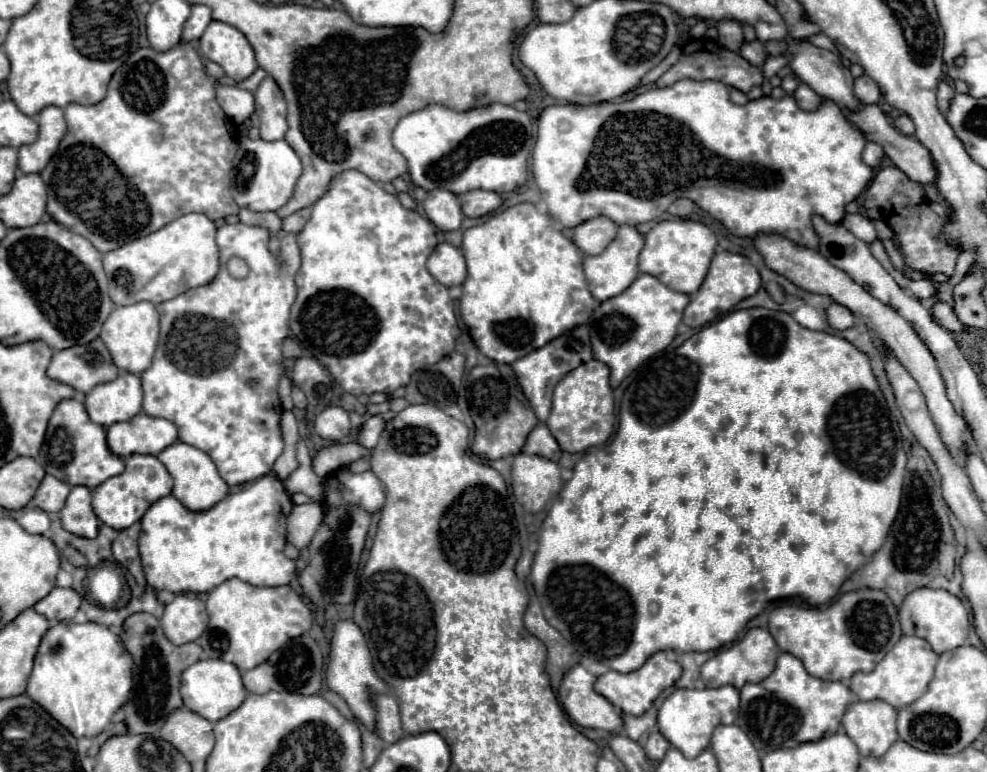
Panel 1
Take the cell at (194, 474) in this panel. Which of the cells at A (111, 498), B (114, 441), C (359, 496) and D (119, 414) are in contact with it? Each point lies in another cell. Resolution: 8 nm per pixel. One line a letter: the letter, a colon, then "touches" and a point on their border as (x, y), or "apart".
A: touches (168, 472)
B: touches (166, 447)
C: apart
D: apart

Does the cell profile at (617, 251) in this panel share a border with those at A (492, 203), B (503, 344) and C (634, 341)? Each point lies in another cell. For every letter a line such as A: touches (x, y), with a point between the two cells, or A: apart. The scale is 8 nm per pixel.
A: apart
B: touches (589, 288)
C: touches (621, 292)

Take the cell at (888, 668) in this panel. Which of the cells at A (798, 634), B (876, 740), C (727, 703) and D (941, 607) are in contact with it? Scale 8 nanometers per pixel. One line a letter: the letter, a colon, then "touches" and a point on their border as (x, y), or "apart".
A: touches (884, 656)
B: touches (884, 701)
C: apart
D: touches (925, 640)

